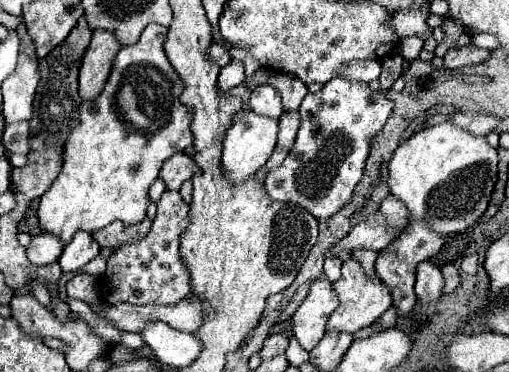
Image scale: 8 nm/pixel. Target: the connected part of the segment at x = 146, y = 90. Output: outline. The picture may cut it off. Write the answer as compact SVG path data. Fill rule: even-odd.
M149 24L139 42L131 46L123 46L113 62L111 76L105 84L105 90L91 102L85 102L79 110L81 124L77 130L73 130L65 142L65 154L63 154L63 168L57 176L57 180L51 184L51 188L41 196L41 204L37 210L39 224L45 232L51 232L67 244L77 230L95 232L115 220L121 220L125 226L133 226L145 220L149 198L147 192L151 184L157 180L159 170L167 158L171 158L177 152L183 152L193 144L193 134L189 130L191 124L191 108L183 106L179 102L179 94L183 90L179 76L175 74L173 66L169 64L163 44L167 38L167 28L159 24ZM129 92L137 98L137 108L145 116L143 122L135 122L133 116L129 116L123 108L123 98Z

